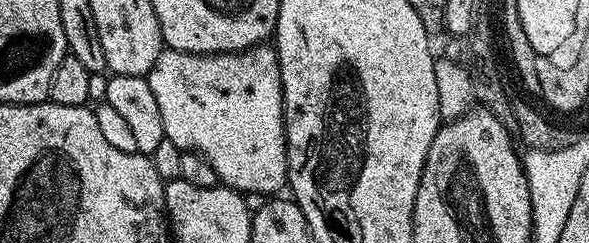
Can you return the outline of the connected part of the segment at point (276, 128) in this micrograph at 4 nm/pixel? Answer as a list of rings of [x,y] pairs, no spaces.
[[[273,45],[252,46],[235,54],[189,54],[183,50],[163,49],[148,75],[150,87],[160,104],[166,138],[183,152],[200,154],[216,168],[219,183],[243,195],[274,196],[287,185],[286,125],[282,107],[282,85],[278,51]]]

